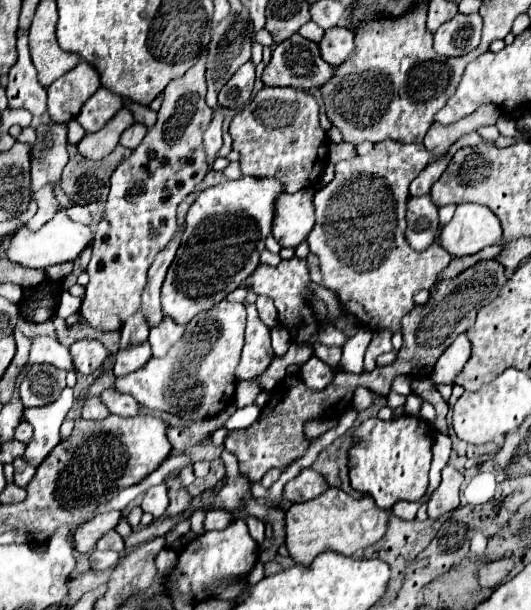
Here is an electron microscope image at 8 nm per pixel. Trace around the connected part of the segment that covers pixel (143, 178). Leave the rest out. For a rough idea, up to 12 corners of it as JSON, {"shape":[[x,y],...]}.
{"shape":[[208,47],[112,173],[80,309],[140,309],[176,209],[208,171]]}

